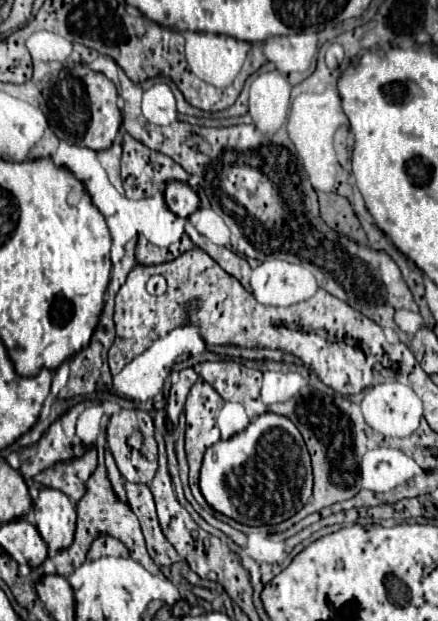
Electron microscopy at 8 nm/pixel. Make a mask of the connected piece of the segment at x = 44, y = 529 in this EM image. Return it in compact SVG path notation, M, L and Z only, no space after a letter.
M41 489L35 505L35 519L41 537L49 547L49 555L67 549L75 535L75 503L57 489Z

